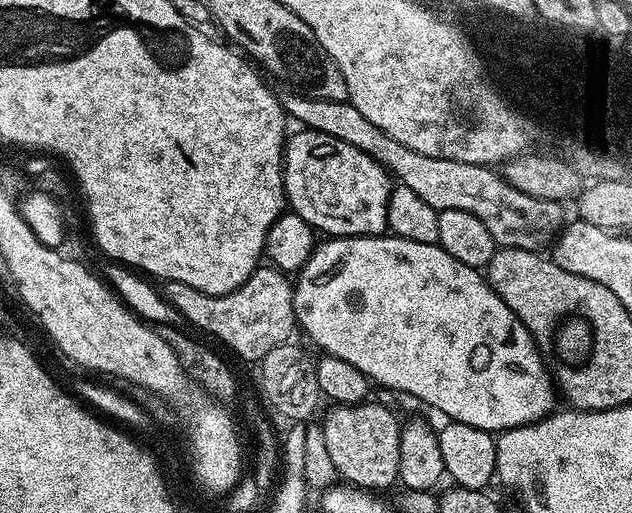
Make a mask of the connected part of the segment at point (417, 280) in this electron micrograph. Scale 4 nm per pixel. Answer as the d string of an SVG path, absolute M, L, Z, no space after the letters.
M384 234L381 236L332 236L316 243L315 251L312 252L311 257L307 260L307 267L299 269L297 273L297 320L300 325L307 324L307 336L311 340L315 340L315 344L319 350L329 350L330 355L346 356L347 361L357 366L357 370L368 373L372 381L377 382L383 388L403 388L403 392L407 396L427 396L427 400L431 404L435 404L435 408L439 412L451 412L450 419L455 422L466 422L469 426L477 426L478 428L485 428L488 430L506 430L509 428L516 428L525 422L532 420L543 420L547 415L556 411L557 404L555 404L555 396L557 400L557 388L549 379L549 368L545 365L539 364L541 361L541 353L535 347L535 341L532 340L529 330L521 322L521 318L517 318L513 314L513 310L509 310L505 306L505 302L499 300L496 292L491 291L491 285L487 283L484 273L478 268L467 268L465 262L457 262L453 260L449 254L445 254L438 244L411 244L405 238L400 236L393 236Z

